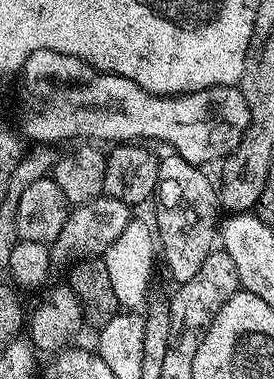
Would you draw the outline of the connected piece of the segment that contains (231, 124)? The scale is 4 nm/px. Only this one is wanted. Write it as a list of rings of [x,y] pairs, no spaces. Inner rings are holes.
[[[32,51],[32,55],[28,55],[28,59],[24,62],[20,70],[20,78],[22,77],[22,101],[26,106],[22,109],[22,129],[31,137],[32,140],[38,141],[34,143],[54,143],[50,141],[74,141],[79,139],[89,139],[94,143],[102,143],[98,141],[110,141],[109,143],[138,143],[150,141],[163,141],[166,145],[171,145],[173,152],[177,156],[183,157],[188,163],[199,167],[206,167],[209,161],[217,162],[219,159],[225,159],[235,147],[240,143],[240,139],[246,133],[246,128],[250,125],[250,116],[248,115],[247,104],[244,103],[244,95],[241,88],[231,87],[228,85],[217,85],[211,89],[201,89],[195,93],[180,93],[173,97],[159,97],[156,93],[149,93],[141,89],[136,83],[132,83],[132,79],[124,79],[120,75],[112,75],[111,73],[102,73],[98,69],[93,69],[88,63],[84,63],[80,59],[76,59],[72,55],[64,55],[60,51]]]

